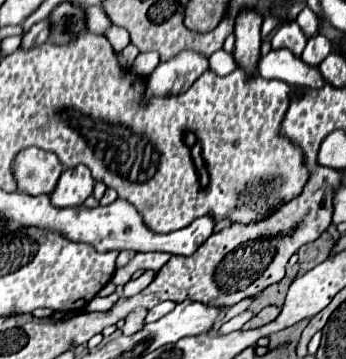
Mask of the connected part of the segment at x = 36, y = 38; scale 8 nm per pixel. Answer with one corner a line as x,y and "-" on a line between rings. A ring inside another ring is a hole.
41,20
41,22
37,22
37,24
23,36
23,44
21,44
21,48
33,48
33,46
39,46
39,44
47,42
47,38
49,38
49,30
51,30
49,20

